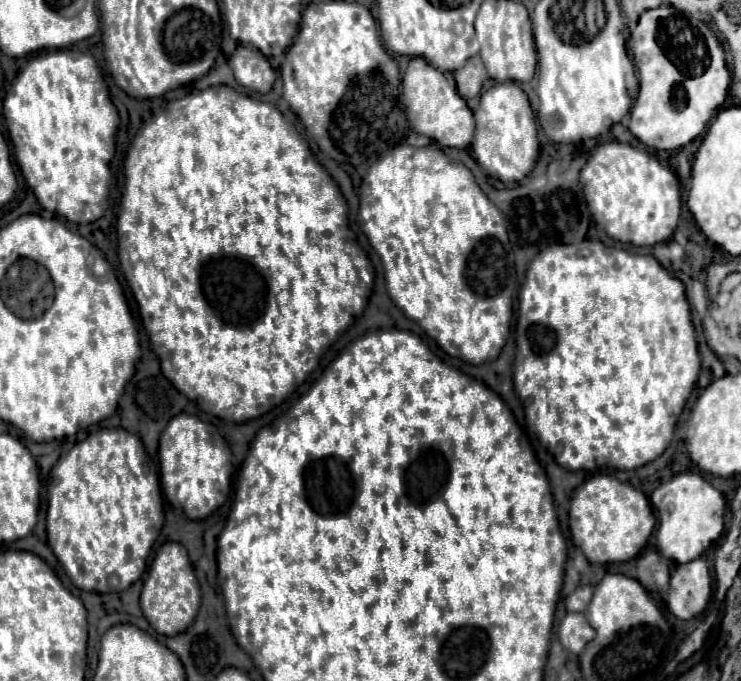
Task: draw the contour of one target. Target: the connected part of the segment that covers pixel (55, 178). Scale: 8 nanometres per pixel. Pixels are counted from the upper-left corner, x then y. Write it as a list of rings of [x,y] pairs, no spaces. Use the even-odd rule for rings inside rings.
[[[66,48],[42,51],[34,55],[26,64],[22,72],[18,74],[16,82],[12,84],[10,92],[8,92],[8,100],[4,98],[4,120],[6,120],[6,128],[8,128],[8,136],[10,136],[10,142],[14,144],[14,156],[16,156],[16,162],[18,162],[18,168],[26,180],[26,184],[32,188],[38,204],[48,210],[48,212],[58,212],[60,216],[64,216],[66,220],[70,222],[76,222],[76,224],[88,224],[88,222],[96,222],[98,218],[102,218],[106,206],[108,206],[108,189],[111,181],[110,161],[114,156],[114,136],[116,136],[116,130],[118,130],[118,124],[120,124],[120,118],[118,118],[118,110],[114,108],[114,104],[110,102],[110,96],[108,96],[108,88],[104,84],[104,78],[100,74],[100,68],[96,64],[96,60],[90,56],[90,54],[84,54],[80,50]]]

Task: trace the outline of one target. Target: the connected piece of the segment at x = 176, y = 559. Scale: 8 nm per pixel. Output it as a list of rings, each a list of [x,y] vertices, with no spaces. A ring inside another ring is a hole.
[[[166,542],[154,556],[148,576],[144,580],[144,588],[140,594],[140,606],[150,622],[150,626],[164,636],[176,636],[184,632],[200,606],[200,586],[194,576],[192,564],[188,560],[188,552],[182,544],[178,542]]]

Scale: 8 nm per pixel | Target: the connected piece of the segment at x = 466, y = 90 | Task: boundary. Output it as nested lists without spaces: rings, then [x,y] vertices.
[[[472,56],[460,70],[454,72],[454,78],[456,78],[456,86],[462,98],[476,98],[488,74],[480,56]]]

